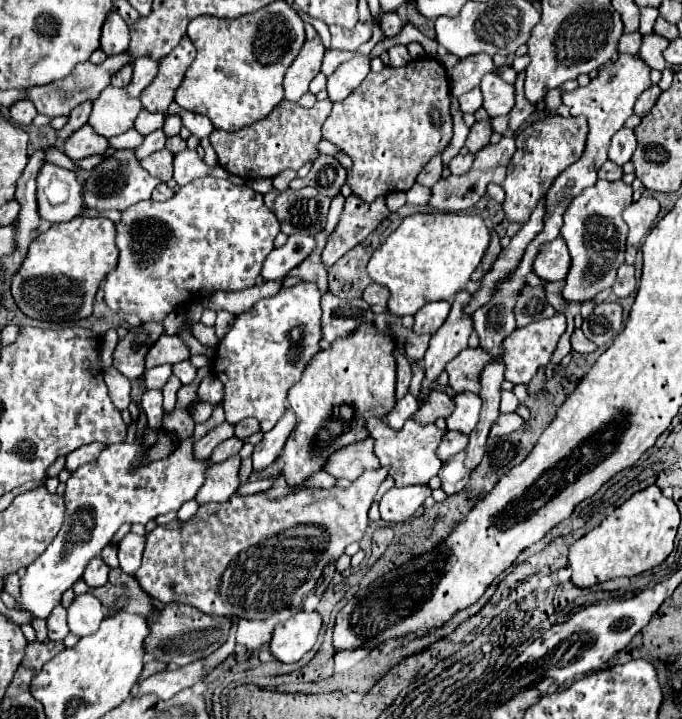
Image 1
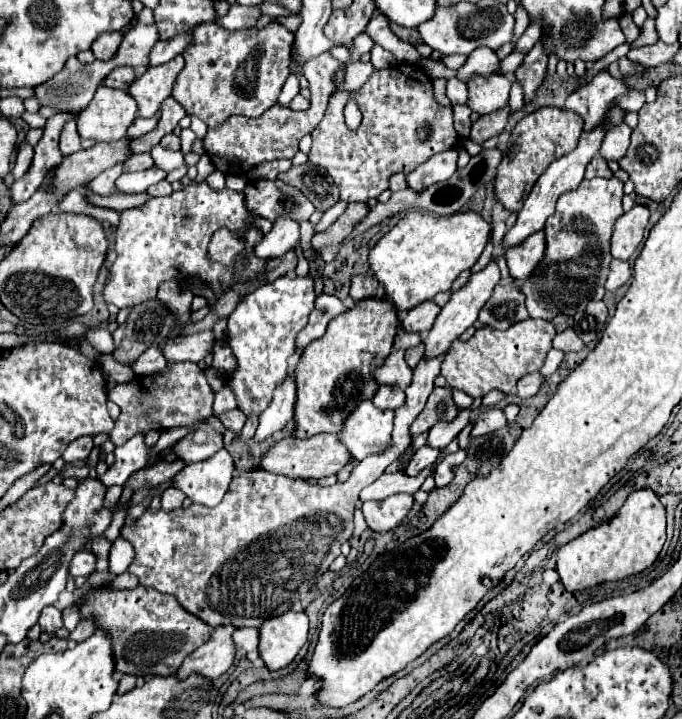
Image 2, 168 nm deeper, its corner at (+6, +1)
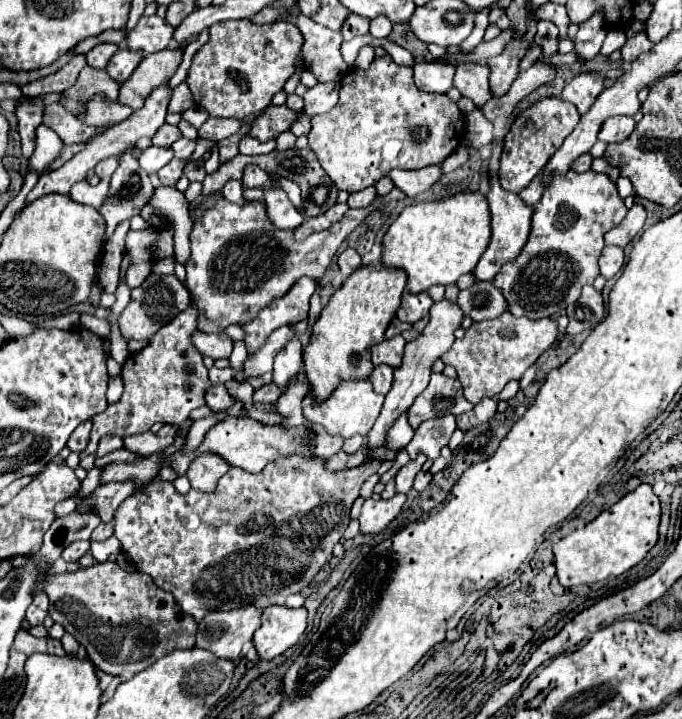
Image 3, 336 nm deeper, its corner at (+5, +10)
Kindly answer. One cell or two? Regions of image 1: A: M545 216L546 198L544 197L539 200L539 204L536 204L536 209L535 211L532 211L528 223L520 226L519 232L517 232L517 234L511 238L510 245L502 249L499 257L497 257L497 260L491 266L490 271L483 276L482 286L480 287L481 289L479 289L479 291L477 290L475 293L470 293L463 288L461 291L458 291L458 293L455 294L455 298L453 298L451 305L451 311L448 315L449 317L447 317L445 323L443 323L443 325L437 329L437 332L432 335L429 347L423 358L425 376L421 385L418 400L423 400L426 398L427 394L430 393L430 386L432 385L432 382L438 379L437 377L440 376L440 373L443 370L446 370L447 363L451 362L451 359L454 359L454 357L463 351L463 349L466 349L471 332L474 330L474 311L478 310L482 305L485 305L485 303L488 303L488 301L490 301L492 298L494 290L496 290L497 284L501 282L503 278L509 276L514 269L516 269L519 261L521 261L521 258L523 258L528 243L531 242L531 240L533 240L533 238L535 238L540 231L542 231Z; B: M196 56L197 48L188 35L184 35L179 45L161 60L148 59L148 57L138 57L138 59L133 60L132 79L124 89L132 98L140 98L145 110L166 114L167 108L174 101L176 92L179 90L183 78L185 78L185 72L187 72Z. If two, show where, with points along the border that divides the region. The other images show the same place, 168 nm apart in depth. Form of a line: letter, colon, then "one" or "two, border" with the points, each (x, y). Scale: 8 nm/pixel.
A: two, border (474, 293), (464, 308), (467, 313), (472, 314)
B: two, border (159, 60), (157, 72), (140, 93), (140, 97)

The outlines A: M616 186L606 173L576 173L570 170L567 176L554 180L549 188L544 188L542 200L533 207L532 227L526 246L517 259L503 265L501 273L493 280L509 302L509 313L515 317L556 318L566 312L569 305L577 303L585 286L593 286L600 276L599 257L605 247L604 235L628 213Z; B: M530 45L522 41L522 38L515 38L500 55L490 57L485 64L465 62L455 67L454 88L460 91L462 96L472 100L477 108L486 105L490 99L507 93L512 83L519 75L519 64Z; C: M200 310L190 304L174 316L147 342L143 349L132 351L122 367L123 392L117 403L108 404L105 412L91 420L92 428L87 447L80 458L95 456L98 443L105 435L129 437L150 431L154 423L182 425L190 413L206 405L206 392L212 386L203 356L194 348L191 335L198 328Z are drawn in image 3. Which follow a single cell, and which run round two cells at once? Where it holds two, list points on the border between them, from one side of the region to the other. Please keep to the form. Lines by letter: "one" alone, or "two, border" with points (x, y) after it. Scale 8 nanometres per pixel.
A: one
B: two, border (486, 62), (490, 70), (489, 86), (494, 96)
C: one

